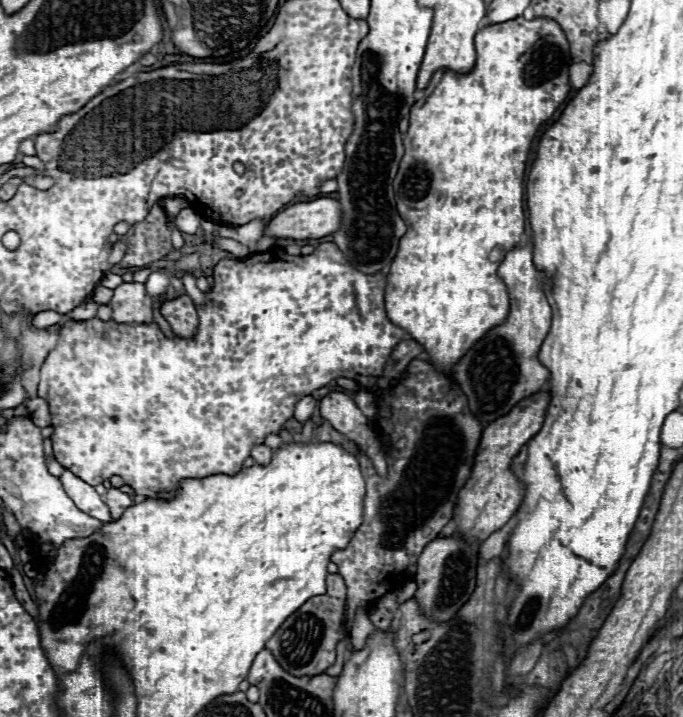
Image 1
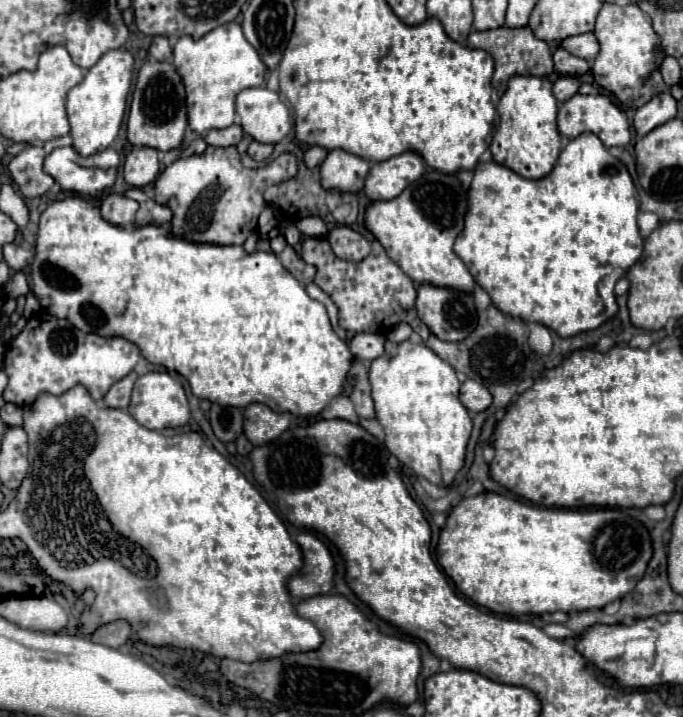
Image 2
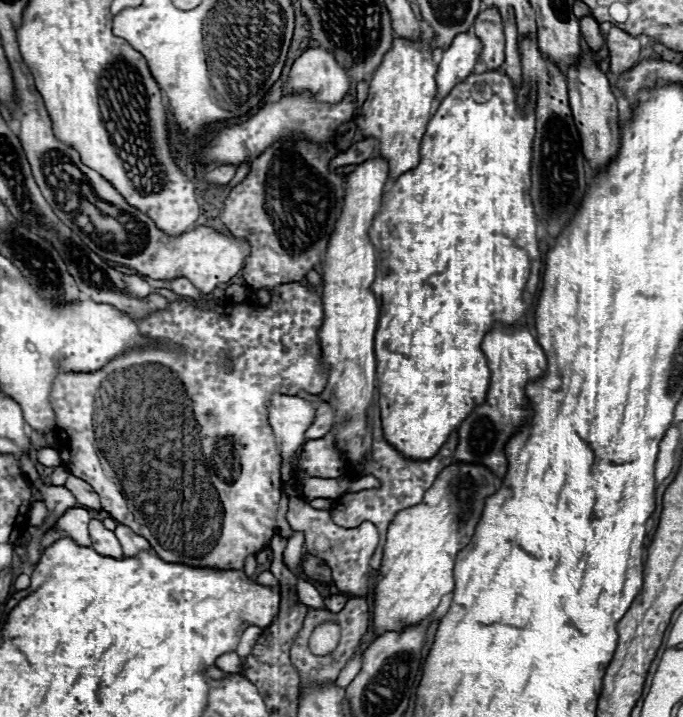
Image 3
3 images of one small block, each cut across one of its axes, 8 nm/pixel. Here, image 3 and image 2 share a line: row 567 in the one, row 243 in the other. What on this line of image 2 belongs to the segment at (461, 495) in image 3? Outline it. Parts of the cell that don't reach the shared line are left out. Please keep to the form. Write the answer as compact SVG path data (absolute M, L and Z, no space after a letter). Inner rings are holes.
M426 170L424 176L420 176L416 182L412 182L394 200L370 204L366 208L366 226L380 240L380 244L386 248L388 256L418 286L420 284L432 284L432 286L438 286L438 288L452 288L452 290L472 294L474 284L476 284L474 276L468 272L468 268L462 264L462 260L452 250L456 236L464 230L466 210L468 210L468 190L462 186L462 182L456 176L450 176L450 174L442 174L442 172L436 172L436 170Z

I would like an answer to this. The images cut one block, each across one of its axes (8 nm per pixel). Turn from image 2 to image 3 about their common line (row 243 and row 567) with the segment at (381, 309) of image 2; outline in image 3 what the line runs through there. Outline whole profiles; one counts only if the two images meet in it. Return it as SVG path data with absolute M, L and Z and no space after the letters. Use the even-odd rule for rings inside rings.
M376 402L370 406L368 416L370 416L372 438L374 438L374 442L372 442L372 454L370 454L368 462L364 464L360 476L356 476L356 474L348 474L348 476L354 478L354 480L358 480L358 478L362 478L366 474L372 474L372 476L376 476L382 482L382 486L380 488L372 488L372 490L362 490L362 492L346 492L340 498L336 498L334 500L334 508L332 508L332 520L338 526L342 526L342 528L356 528L362 522L376 524L378 534L380 534L380 544L378 544L374 556L370 558L370 566L374 570L378 570L380 564L382 564L382 548L384 548L384 542L386 542L386 528L388 528L388 524L392 522L394 514L398 514L404 508L410 508L410 506L418 504L422 500L424 492L434 484L434 480L438 478L438 474L446 466L450 466L454 462L454 460L450 460L450 456L454 454L454 444L458 444L458 434L452 432L450 438L446 440L446 444L440 448L440 452L432 460L414 462L414 460L406 460L404 456L400 456L398 450L392 448L384 440L382 426L380 426L380 410L378 410L378 404ZM304 554L302 570L304 570L304 574L308 578L312 578L312 580L316 580L320 584L330 584L332 582L332 578L328 576L330 574L330 568L322 560L318 560L318 558L310 556L310 554Z

